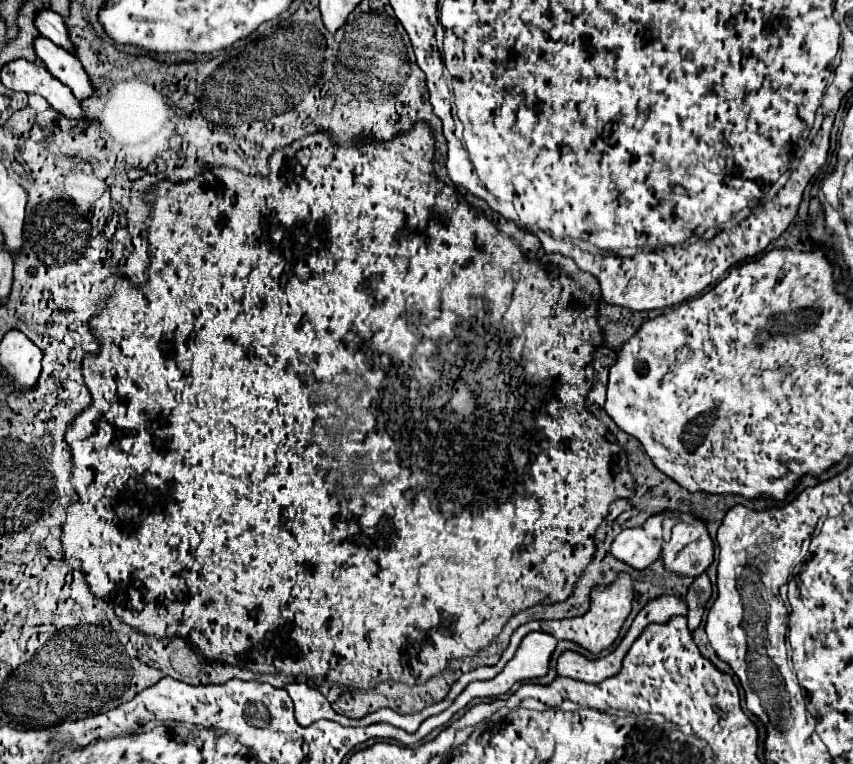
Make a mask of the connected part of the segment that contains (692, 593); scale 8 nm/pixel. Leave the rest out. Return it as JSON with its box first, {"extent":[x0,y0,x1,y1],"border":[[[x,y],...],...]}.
{"extent":[686,575,712,631],"border":[[[700,575],[692,581],[688,593],[686,593],[686,605],[688,605],[688,613],[686,613],[686,619],[688,619],[688,629],[694,631],[700,621],[702,621],[702,615],[704,615],[704,607],[708,603],[712,595],[712,585],[710,585],[710,579],[708,575]]]}

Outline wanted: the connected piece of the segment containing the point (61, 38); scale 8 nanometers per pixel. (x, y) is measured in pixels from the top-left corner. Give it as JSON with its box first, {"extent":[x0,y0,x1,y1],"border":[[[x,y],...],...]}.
{"extent":[36,11,74,53],"border":[[[52,11],[38,13],[36,15],[36,27],[38,27],[38,31],[40,31],[42,37],[46,37],[54,45],[62,45],[62,49],[74,53],[74,45],[70,41],[66,23],[64,23],[64,19],[58,13],[52,13]]]}

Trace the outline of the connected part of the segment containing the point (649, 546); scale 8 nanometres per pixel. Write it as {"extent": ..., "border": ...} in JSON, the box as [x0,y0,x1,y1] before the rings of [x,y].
{"extent":[608,529,660,571],"border":[[[624,529],[612,541],[608,553],[632,569],[644,571],[660,557],[660,543],[650,539],[644,529]]]}

